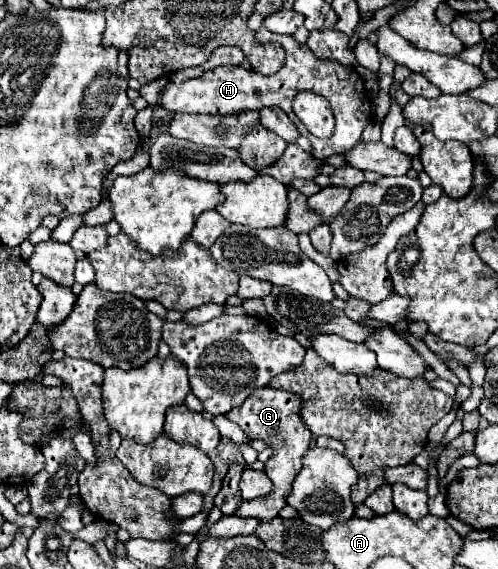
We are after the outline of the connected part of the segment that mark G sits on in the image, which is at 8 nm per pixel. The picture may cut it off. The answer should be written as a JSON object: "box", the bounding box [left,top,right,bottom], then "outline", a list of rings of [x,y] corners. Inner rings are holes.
{"box":[226,388,312,522],"outline":[[[258,388],[258,390],[254,390],[254,394],[250,394],[246,398],[246,402],[242,406],[238,406],[238,408],[230,410],[230,414],[226,414],[250,438],[262,438],[266,444],[270,444],[274,448],[274,454],[270,456],[270,460],[265,463],[264,467],[264,471],[273,483],[272,492],[268,496],[258,498],[258,500],[242,502],[242,506],[238,506],[234,516],[258,518],[258,522],[268,522],[268,520],[276,518],[278,512],[282,510],[282,506],[286,504],[292,482],[302,468],[302,456],[306,454],[306,450],[310,446],[310,440],[312,440],[310,430],[302,424],[302,420],[298,416],[300,406],[302,406],[302,398],[298,398],[292,392]]]}

